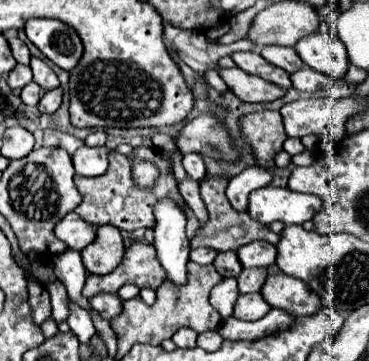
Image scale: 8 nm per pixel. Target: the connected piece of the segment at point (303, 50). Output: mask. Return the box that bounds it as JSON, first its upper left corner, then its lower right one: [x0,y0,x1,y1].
[295,33,349,81]

